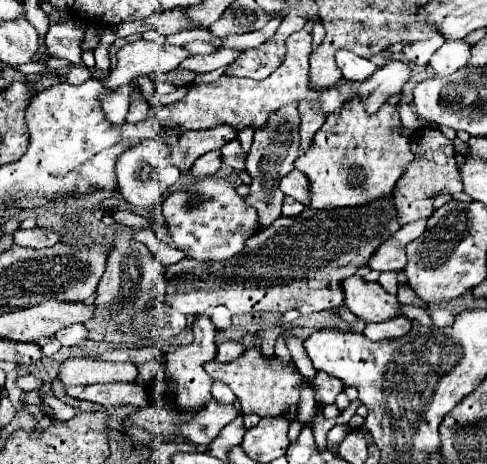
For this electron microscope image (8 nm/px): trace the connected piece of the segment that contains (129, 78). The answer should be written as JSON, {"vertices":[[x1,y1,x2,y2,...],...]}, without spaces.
{"vertices":[[137,40,125,44,117,52,117,64,111,70,111,82,105,86,121,86,133,82,133,78,143,74,165,74,179,66,189,52,181,46,169,46,151,40]]}

